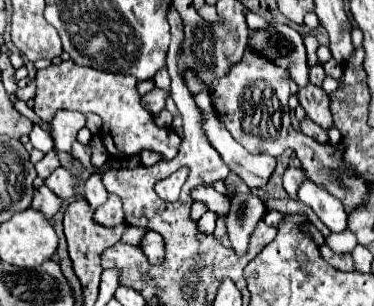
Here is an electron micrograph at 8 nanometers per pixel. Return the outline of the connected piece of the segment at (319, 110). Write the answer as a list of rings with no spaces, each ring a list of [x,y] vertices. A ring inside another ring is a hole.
[[[309,82],[307,86],[297,90],[297,98],[313,122],[317,122],[323,130],[331,128],[333,116],[329,110],[329,96],[323,92],[323,88],[317,88]]]

